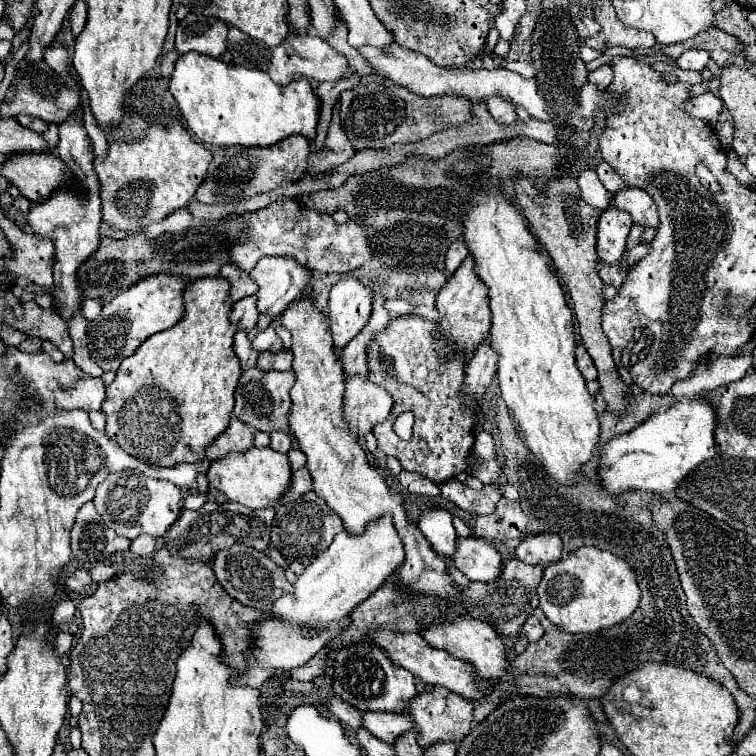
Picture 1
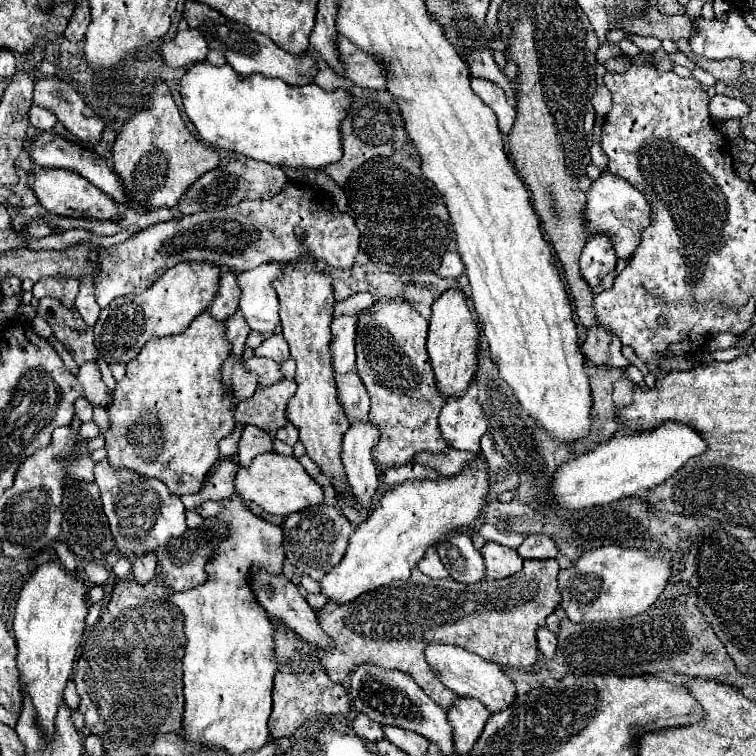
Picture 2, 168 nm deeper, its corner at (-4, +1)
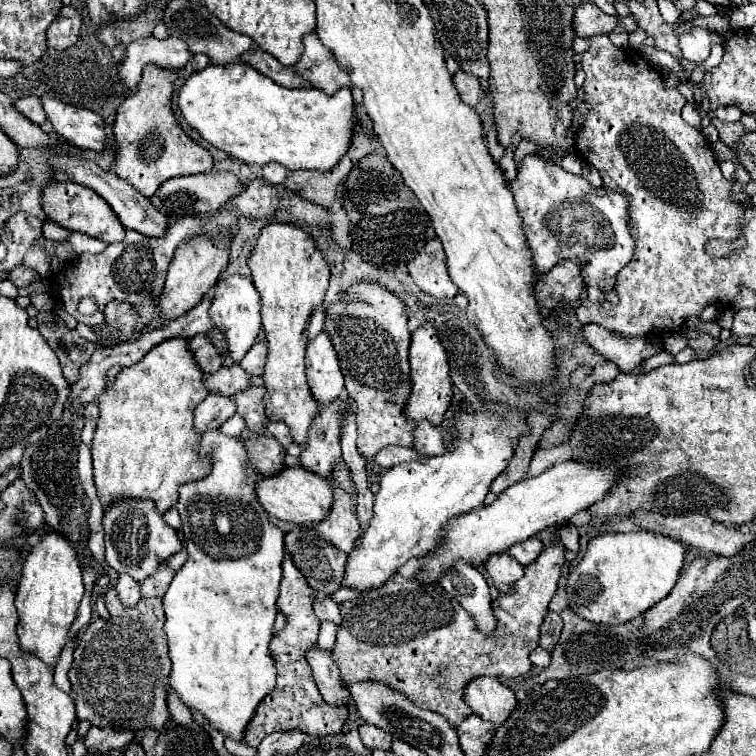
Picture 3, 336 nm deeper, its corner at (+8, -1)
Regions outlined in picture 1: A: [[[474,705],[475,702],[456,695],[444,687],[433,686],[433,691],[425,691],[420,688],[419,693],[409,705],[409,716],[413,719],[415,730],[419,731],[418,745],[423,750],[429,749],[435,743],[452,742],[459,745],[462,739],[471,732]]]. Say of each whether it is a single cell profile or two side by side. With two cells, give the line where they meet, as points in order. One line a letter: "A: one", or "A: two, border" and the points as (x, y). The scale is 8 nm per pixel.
A: one

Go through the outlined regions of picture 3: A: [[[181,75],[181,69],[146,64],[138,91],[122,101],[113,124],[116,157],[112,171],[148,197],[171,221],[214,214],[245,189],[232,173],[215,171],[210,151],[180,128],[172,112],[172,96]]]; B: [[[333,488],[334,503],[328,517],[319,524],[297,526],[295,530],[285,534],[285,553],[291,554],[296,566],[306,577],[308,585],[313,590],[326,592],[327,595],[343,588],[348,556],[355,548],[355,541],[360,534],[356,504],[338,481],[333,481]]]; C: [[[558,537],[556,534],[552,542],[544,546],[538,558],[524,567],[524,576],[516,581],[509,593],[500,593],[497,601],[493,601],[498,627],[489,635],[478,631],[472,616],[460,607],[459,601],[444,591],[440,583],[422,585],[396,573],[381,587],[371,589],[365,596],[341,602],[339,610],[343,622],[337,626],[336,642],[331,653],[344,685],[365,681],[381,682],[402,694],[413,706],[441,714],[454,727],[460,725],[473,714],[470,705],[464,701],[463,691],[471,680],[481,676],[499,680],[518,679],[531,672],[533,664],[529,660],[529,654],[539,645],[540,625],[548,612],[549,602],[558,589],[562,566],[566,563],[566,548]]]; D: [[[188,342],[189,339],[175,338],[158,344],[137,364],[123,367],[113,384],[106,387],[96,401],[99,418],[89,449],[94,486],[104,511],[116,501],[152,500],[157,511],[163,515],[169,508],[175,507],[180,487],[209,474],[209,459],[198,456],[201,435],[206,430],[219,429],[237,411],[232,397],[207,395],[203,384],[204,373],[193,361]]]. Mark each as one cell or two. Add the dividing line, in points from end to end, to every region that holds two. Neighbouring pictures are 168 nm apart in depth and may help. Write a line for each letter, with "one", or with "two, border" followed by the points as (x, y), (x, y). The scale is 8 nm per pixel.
A: two, border (213, 170), (171, 177), (164, 181), (150, 198)
B: two, border (312, 526), (311, 530), (322, 542), (330, 544), (348, 554)
C: one
D: two, border (207, 395), (193, 409), (192, 428), (200, 435)

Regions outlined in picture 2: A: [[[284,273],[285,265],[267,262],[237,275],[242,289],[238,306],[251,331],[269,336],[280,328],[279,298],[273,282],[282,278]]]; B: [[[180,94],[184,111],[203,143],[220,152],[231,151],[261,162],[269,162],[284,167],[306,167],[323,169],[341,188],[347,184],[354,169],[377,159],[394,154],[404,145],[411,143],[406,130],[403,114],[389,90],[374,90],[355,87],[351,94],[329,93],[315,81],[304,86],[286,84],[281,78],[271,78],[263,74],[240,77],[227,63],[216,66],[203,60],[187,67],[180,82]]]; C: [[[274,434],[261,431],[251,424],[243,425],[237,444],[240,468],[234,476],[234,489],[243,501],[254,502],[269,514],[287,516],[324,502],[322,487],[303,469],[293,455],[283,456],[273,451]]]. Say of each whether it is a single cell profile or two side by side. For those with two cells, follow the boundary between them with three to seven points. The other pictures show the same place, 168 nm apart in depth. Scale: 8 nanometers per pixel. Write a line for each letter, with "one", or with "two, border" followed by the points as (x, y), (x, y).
A: one
B: two, border (351, 94), (339, 123), (342, 152), (339, 159), (325, 169)
C: two, border (273, 451), (259, 453), (247, 466), (240, 466)

